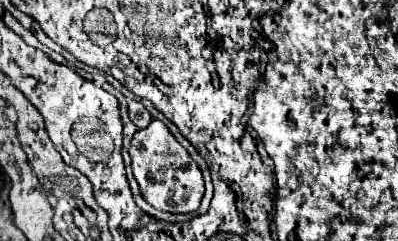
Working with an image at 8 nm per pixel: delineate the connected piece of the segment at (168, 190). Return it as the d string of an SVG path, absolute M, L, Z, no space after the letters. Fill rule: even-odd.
M153 119L145 129L139 129L133 135L129 155L131 155L133 175L139 183L141 195L151 207L169 211L169 213L193 213L199 209L199 203L205 191L203 175L197 163L175 141L175 137L161 121Z

